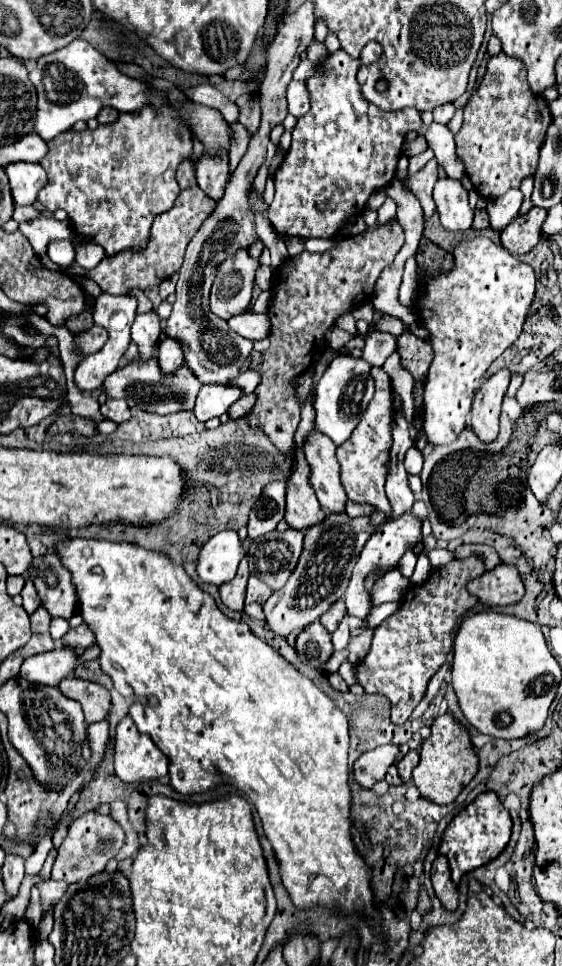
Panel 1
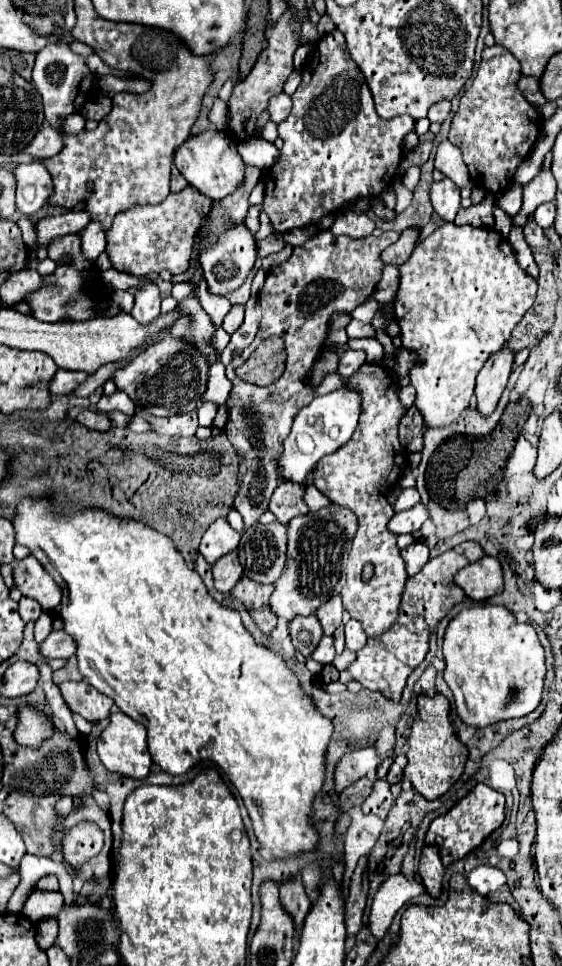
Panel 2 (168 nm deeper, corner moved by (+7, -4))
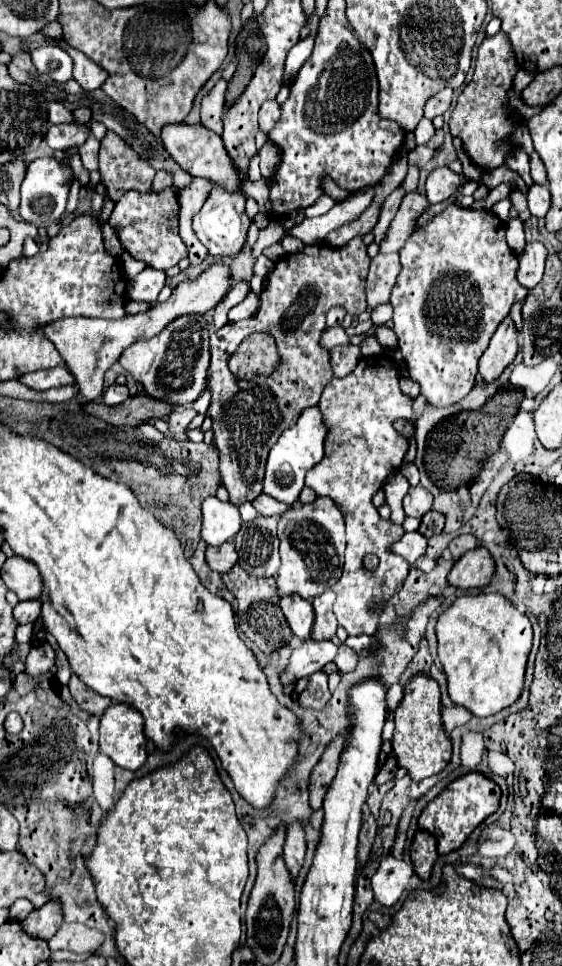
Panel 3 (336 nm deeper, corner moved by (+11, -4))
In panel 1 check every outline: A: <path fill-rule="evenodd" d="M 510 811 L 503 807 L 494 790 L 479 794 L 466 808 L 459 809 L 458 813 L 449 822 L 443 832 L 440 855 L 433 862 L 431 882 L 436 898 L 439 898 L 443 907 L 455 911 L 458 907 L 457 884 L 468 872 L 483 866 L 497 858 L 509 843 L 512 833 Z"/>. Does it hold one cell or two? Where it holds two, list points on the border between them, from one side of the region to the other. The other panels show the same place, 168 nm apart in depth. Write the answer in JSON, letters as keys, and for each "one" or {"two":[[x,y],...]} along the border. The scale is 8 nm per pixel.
{"A":{"two":[[440,855],[442,854],[446,858],[452,881],[456,885]]}}

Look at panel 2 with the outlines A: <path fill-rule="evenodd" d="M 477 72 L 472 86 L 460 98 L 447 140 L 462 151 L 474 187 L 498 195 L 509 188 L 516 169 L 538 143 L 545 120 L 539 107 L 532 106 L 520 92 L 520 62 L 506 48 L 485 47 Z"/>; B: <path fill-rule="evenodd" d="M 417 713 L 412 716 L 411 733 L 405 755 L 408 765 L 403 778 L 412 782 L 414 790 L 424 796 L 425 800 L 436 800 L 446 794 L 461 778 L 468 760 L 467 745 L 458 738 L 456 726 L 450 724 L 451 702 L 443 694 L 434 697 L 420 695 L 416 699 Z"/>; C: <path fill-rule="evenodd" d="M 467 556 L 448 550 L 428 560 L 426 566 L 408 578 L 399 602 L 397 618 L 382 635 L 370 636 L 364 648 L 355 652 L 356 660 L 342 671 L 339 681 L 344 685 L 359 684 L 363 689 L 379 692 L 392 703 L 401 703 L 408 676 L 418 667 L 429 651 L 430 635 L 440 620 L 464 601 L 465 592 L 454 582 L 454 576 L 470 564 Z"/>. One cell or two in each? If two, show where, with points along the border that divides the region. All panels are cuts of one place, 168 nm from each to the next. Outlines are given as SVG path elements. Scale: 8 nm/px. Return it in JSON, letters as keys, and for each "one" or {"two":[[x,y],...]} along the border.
{"A":"one","B":"one","C":"one"}

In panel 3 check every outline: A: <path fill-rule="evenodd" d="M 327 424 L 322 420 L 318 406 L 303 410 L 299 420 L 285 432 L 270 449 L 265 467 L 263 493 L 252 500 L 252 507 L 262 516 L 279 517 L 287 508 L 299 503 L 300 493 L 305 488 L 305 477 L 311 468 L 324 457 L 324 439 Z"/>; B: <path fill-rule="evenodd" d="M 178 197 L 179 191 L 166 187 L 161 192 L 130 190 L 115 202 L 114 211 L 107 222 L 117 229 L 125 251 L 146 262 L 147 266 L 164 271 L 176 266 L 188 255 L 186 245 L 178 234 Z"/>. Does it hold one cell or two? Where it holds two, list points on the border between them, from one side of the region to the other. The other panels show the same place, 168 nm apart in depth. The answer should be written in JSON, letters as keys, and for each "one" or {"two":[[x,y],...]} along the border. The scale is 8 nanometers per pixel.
{"A":{"two":[[262,493],[270,495],[288,507]]},"B":"one"}

